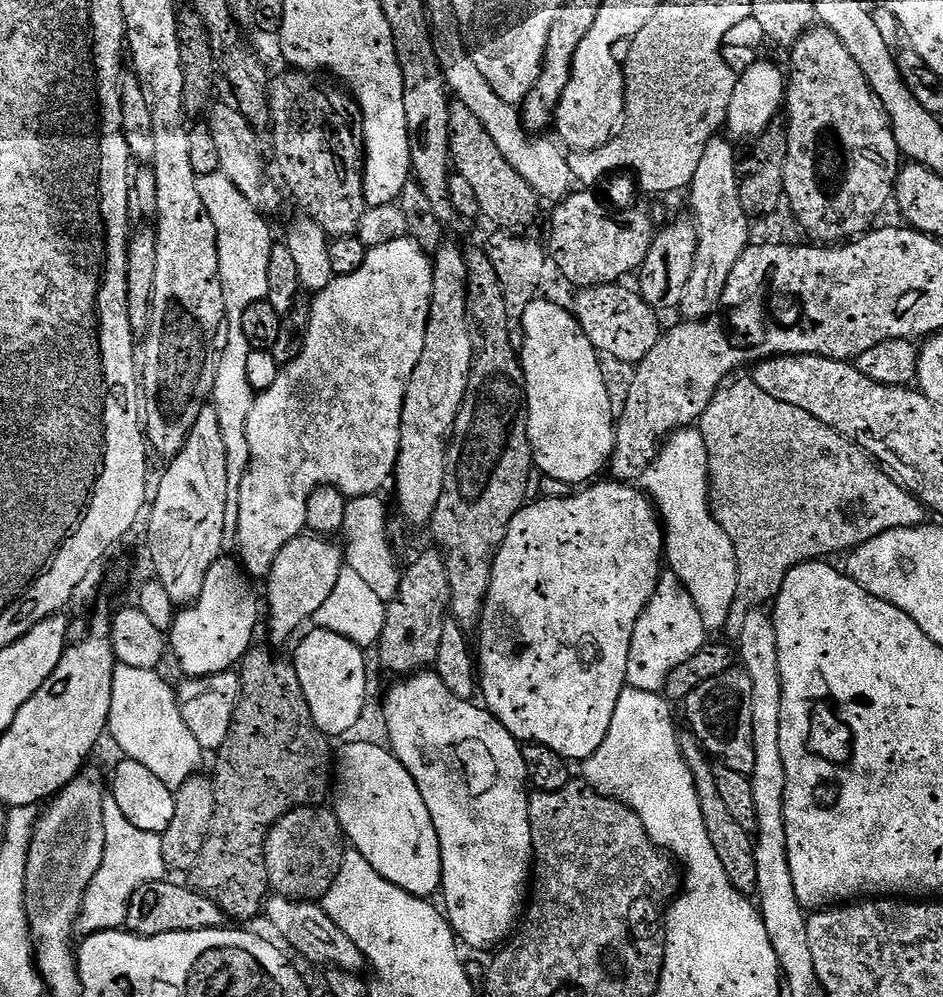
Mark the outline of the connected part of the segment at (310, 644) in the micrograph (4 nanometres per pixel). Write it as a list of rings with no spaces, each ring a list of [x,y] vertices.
[[[324,628],[311,629],[292,656],[295,672],[310,706],[315,725],[329,738],[348,733],[360,720],[366,704],[368,672],[363,649]]]

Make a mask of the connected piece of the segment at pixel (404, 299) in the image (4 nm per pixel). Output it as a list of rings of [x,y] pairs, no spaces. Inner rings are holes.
[[[369,248],[366,254],[366,262],[354,270],[354,274],[337,276],[311,297],[312,313],[309,318],[309,329],[306,330],[305,344],[288,365],[281,367],[273,378],[272,385],[264,393],[257,395],[250,406],[250,418],[246,418],[246,442],[250,446],[250,463],[244,471],[242,486],[236,495],[234,509],[234,528],[236,524],[236,544],[240,547],[238,560],[249,577],[266,578],[274,566],[274,558],[296,536],[301,535],[307,529],[306,502],[314,490],[322,486],[334,486],[345,498],[354,496],[374,496],[381,490],[384,483],[393,479],[396,463],[398,462],[398,450],[400,449],[400,427],[402,426],[402,406],[406,398],[406,386],[410,382],[410,374],[414,374],[414,366],[418,366],[418,358],[422,358],[422,346],[426,346],[426,322],[430,318],[430,298],[432,297],[432,266],[418,268],[418,276],[402,276],[402,262],[396,264],[390,262],[384,256],[384,250]]]

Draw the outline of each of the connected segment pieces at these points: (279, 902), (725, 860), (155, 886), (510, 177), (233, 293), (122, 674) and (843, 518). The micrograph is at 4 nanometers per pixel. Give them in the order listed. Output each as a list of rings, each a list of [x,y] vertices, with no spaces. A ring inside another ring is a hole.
[[[269,895],[266,900],[266,920],[290,942],[299,957],[304,957],[315,966],[326,964],[329,969],[340,969],[352,973],[363,973],[366,968],[364,955],[338,926],[324,913],[316,902],[288,900],[285,896]],[[268,912],[268,914],[267,914]],[[363,970],[363,971],[362,971]]]
[[[684,730],[679,733],[680,750],[684,755],[686,766],[690,768],[690,774],[694,778],[694,786],[698,792],[699,806],[702,810],[703,822],[710,835],[710,842],[717,851],[718,858],[721,859],[722,868],[726,871],[726,876],[730,879],[731,885],[744,895],[755,893],[757,886],[757,866],[754,861],[755,841],[751,833],[740,827],[733,819],[725,801],[721,799],[718,786],[714,783],[713,761],[700,744],[700,740],[691,730]]]
[[[165,878],[146,882],[134,890],[123,925],[127,931],[133,932],[136,936],[157,936],[225,927],[224,911],[214,902],[210,902],[210,898],[206,898],[191,886],[184,889],[180,884],[171,884],[170,880]]]
[[[459,102],[449,107],[450,112],[450,150],[455,175],[466,178],[478,197],[481,207],[480,216],[488,219],[490,223],[500,230],[520,230],[516,228],[528,228],[536,220],[540,212],[542,201],[536,192],[529,186],[522,174],[514,170],[502,158],[502,150],[494,146],[494,138],[486,134],[486,128],[470,114],[466,106]]]
[[[222,173],[197,176],[198,194],[202,194],[202,202],[207,214],[214,218],[214,230],[218,234],[218,266],[219,278],[222,282],[222,296],[226,312],[232,312],[226,321],[242,328],[242,314],[246,307],[254,302],[267,299],[268,296],[268,263],[274,245],[272,228],[267,224],[265,213],[259,212]]]
[[[117,663],[106,732],[127,759],[146,766],[158,782],[177,790],[201,771],[200,763],[206,759],[206,753],[198,746],[198,738],[190,734],[190,726],[182,722],[176,688],[168,685],[160,674],[155,668],[137,670],[134,666]]]
[[[751,382],[731,384],[721,387],[720,391],[716,393],[716,397],[710,402],[710,406],[706,406],[706,410],[700,415],[698,427],[706,442],[706,454],[708,455],[708,503],[712,506],[712,516],[718,522],[718,526],[722,526],[722,530],[726,530],[726,534],[732,537],[736,565],[740,571],[738,594],[734,598],[730,618],[722,630],[723,635],[728,635],[727,639],[734,642],[742,634],[742,626],[746,623],[746,616],[764,606],[767,600],[768,603],[775,601],[777,594],[782,590],[784,575],[790,570],[794,570],[794,566],[805,562],[823,561],[827,557],[824,555],[827,554],[828,548],[832,552],[847,553],[854,544],[852,536],[858,535],[859,532],[862,534],[861,537],[867,538],[889,532],[891,528],[919,528],[925,523],[926,509],[923,504],[917,501],[915,496],[909,493],[907,488],[897,483],[887,471],[879,470],[880,472],[876,472],[876,468],[878,469],[877,461],[873,460],[867,452],[855,447],[851,440],[845,440],[842,434],[829,430],[825,424],[820,424],[818,418],[804,415],[800,408],[788,408],[786,402],[772,400],[770,394],[758,392],[755,384]],[[859,504],[860,528],[852,521],[852,516],[848,513],[851,508],[856,508]]]

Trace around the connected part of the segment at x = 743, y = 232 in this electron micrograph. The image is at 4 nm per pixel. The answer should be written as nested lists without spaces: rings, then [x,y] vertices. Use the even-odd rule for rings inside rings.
[[[714,138],[706,146],[706,154],[702,154],[702,162],[698,162],[698,171],[694,173],[690,185],[691,215],[698,234],[698,250],[694,258],[694,270],[690,270],[690,282],[686,282],[686,294],[682,294],[678,309],[679,315],[684,315],[681,317],[685,321],[705,320],[720,308],[720,299],[726,290],[730,270],[734,270],[734,262],[738,262],[738,258],[742,258],[742,254],[750,246],[750,217],[740,201],[736,177],[738,152],[736,156],[731,139],[720,139]]]

